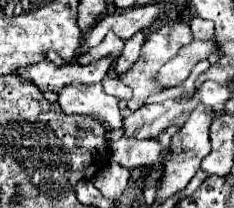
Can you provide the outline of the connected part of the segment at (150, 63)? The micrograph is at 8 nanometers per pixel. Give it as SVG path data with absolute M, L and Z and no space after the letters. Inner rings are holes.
M188 24L162 26L160 30L152 32L152 34L146 38L144 48L142 48L142 56L140 56L138 64L134 64L134 70L130 70L130 74L122 74L122 82L124 82L126 86L130 86L132 92L134 92L132 100L128 102L128 108L130 108L132 112L138 110L138 108L146 102L148 96L152 96L152 94L156 94L156 92L164 92L164 90L168 90L168 88L164 88L164 86L156 80L158 70L160 70L160 68L162 68L170 58L174 58L182 46L190 44L192 40L194 40L194 38L192 38L192 30L190 30Z

